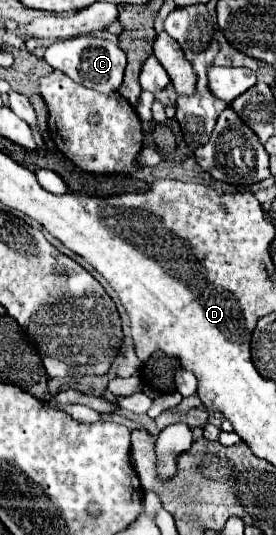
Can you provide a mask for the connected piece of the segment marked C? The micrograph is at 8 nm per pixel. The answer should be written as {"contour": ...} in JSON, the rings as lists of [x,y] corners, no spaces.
{"contour":[[[75,36],[75,38],[67,38],[67,40],[59,40],[51,44],[45,52],[45,62],[65,72],[71,80],[87,88],[93,88],[97,92],[109,94],[109,92],[119,90],[127,58],[125,58],[125,52],[115,42],[103,40],[97,36]]]}

